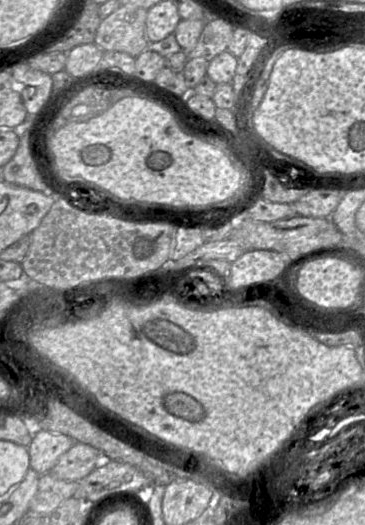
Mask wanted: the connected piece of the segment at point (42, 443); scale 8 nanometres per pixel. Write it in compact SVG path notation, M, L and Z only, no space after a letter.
M34 429L29 445L30 466L39 475L48 473L59 457L74 444L72 438L64 434L55 434L45 429Z

